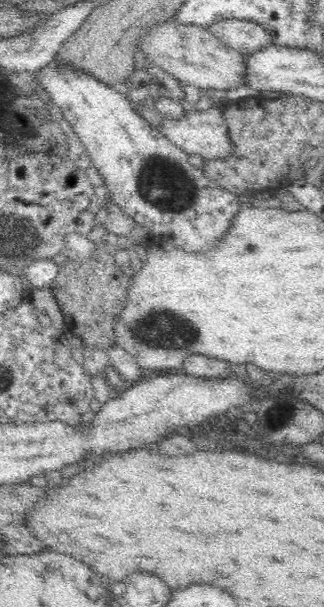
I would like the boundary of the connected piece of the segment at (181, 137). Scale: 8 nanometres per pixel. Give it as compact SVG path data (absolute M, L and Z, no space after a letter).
M228 99L214 101L211 108L204 111L188 112L179 119L162 118L159 130L164 137L172 140L189 155L196 154L206 159L208 163L223 163L224 159L233 156L233 143L228 135L228 126L223 118L222 110L228 103Z

